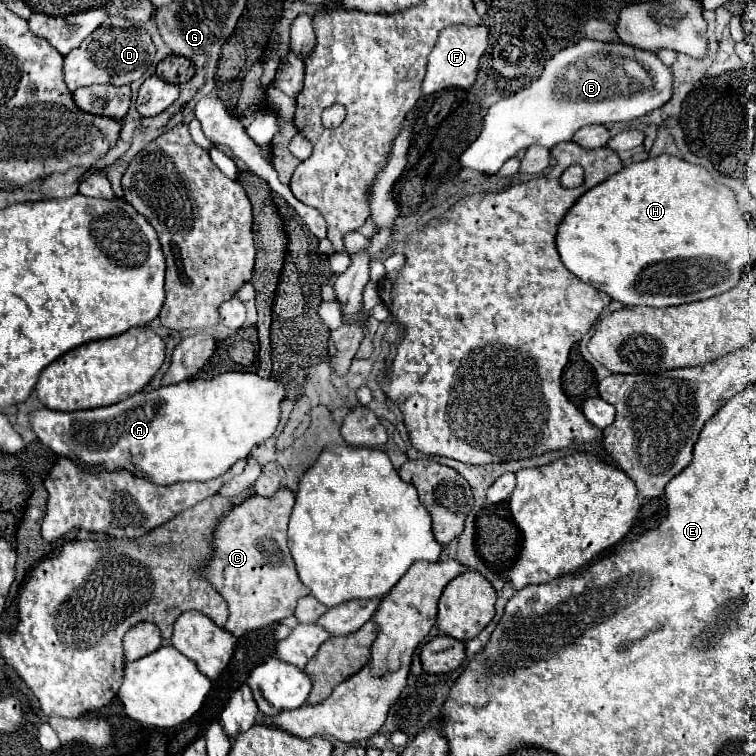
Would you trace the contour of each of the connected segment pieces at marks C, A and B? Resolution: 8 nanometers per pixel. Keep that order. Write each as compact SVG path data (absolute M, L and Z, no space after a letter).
M279 488L271 498L255 494L229 508L213 530L213 552L201 566L199 576L213 584L213 588L227 600L231 614L225 630L233 636L265 628L291 616L297 600L309 594L309 588L305 588L297 576L287 548L287 522L293 504L295 494L289 488Z
M225 372L211 380L187 380L173 386L163 386L151 392L139 392L113 406L57 412L57 410L33 410L29 414L29 426L37 438L55 454L83 462L97 470L125 468L135 476L141 472L155 484L175 484L193 480L213 480L225 474L237 460L247 458L253 448L263 444L275 434L281 420L281 402L285 398L285 384L275 378L261 378L251 372Z
M581 40L557 52L543 68L539 80L529 88L495 102L485 114L479 138L457 162L461 168L495 174L523 148L533 144L553 148L561 142L571 142L575 132L583 126L629 122L661 108L669 98L671 70L655 56L655 52L645 52L621 42L605 44Z

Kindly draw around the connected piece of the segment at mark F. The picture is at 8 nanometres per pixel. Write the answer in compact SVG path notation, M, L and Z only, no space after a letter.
M449 26L439 34L439 40L429 54L429 64L427 64L427 74L423 80L423 94L435 94L437 90L443 88L469 88L475 78L477 78L477 66L479 58L483 56L487 48L487 36L489 36L489 26Z

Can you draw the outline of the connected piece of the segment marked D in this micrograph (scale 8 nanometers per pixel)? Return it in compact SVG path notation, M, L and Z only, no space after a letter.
M111 16L107 24L99 26L91 36L87 36L81 42L77 50L65 56L63 76L71 92L91 84L113 84L113 86L131 84L145 74L145 70L153 64L153 58L155 58L155 46L149 34L121 16Z

